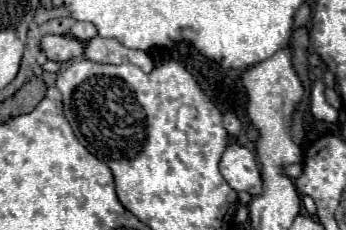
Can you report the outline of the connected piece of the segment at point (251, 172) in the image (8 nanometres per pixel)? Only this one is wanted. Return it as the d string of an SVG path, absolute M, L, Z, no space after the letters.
M230 139L226 151L222 153L220 173L234 191L248 191L250 195L262 193L262 179L256 157L236 139Z

